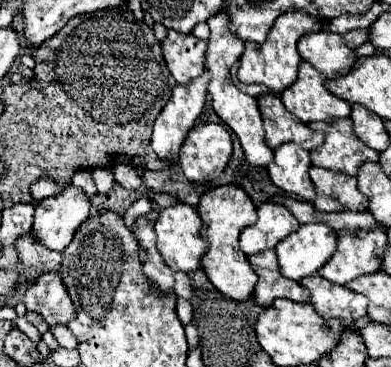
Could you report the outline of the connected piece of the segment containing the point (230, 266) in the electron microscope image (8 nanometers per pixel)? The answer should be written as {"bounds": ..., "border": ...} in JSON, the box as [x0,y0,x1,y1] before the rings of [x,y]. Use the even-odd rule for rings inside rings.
{"bounds":[199,183,257,301],"border":[[[231,183],[217,189],[207,191],[199,201],[199,217],[203,221],[203,235],[209,241],[209,251],[205,253],[201,265],[207,273],[209,281],[227,297],[235,301],[247,301],[251,299],[255,285],[257,285],[257,273],[253,271],[251,263],[247,261],[247,255],[239,249],[239,235],[245,227],[253,225],[257,221],[257,207],[247,197],[247,193]]]}

